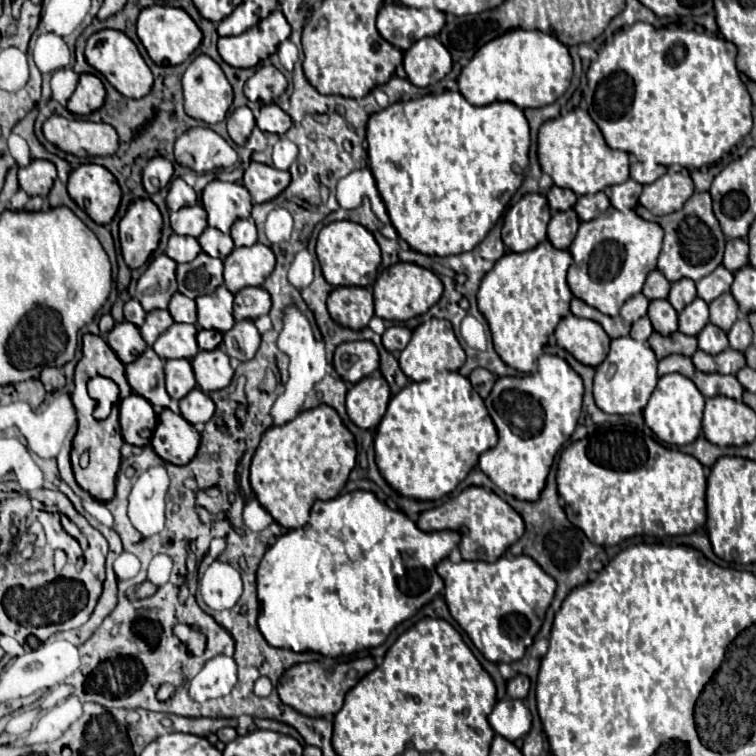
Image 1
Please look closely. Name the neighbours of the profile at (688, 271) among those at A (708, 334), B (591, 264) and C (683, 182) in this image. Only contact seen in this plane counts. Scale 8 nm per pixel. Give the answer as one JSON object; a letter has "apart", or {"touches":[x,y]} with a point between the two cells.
{"A":"apart","B":{"touches":[660,227]},"C":{"touches":[665,213]}}

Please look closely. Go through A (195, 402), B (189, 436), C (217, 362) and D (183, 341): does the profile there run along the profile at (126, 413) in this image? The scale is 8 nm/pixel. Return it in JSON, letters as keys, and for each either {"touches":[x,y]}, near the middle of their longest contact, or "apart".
{"A":"apart","B":{"touches":[154,429]},"C":"apart","D":"apart"}

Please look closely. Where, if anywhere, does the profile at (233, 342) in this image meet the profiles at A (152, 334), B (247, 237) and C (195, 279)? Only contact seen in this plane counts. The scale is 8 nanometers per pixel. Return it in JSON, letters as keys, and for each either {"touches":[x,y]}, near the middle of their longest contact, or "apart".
{"A":"apart","B":"apart","C":"apart"}

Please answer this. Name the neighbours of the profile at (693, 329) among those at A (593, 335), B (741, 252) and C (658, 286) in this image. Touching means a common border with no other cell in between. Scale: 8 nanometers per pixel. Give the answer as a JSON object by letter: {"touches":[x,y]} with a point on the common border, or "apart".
{"A":"apart","B":"apart","C":"apart"}

